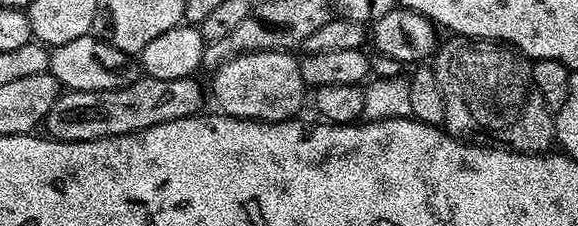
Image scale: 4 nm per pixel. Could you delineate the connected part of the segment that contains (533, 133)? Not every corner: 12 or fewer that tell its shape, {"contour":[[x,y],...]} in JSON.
{"contour":[[453,36],[435,53],[444,129],[545,154],[555,116],[532,63]]}

